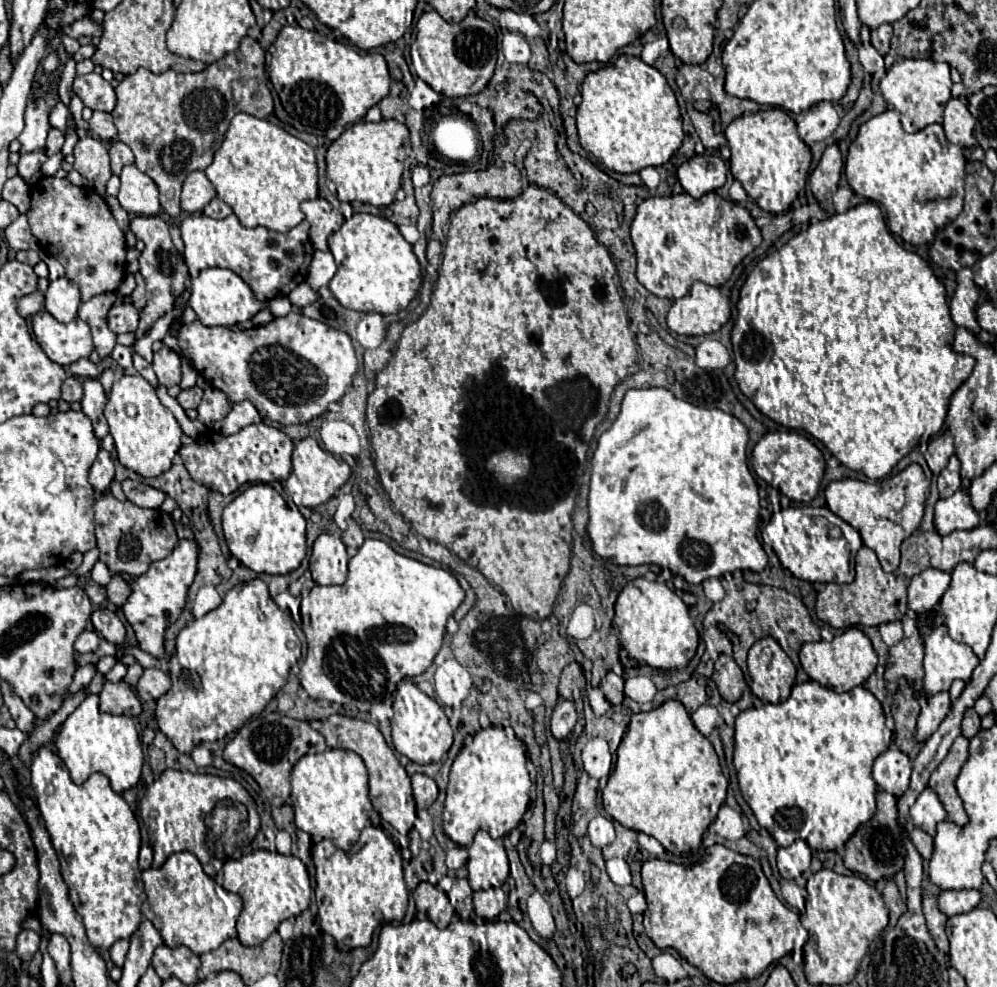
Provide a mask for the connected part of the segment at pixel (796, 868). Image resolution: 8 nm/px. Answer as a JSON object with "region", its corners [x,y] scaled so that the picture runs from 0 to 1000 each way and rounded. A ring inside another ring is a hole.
{"region":[[[798,851],[794,857],[780,859],[780,883],[788,892],[800,890],[812,877],[812,859],[806,851]]]}

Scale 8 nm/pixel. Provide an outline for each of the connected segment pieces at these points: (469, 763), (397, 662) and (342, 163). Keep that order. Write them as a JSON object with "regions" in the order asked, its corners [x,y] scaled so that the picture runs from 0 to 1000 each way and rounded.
{"regions":[[[[504,738],[481,740],[457,766],[445,813],[445,843],[447,847],[469,859],[479,841],[487,841],[495,851],[506,849],[516,841],[532,813],[532,784],[528,778],[526,754],[510,748]]],[[[375,545],[365,547],[365,551],[357,559],[357,563],[353,563],[351,569],[349,569],[347,590],[343,594],[322,594],[317,592],[311,598],[311,602],[303,606],[303,616],[301,616],[302,631],[305,644],[307,644],[307,650],[309,650],[307,669],[303,671],[301,681],[299,681],[299,689],[301,689],[303,697],[315,709],[329,709],[329,711],[337,711],[341,715],[357,715],[361,721],[369,721],[375,711],[379,711],[385,705],[393,703],[395,701],[395,695],[403,687],[415,687],[415,685],[421,685],[421,683],[427,681],[427,677],[433,673],[435,665],[439,663],[439,659],[443,655],[443,646],[445,646],[445,640],[447,640],[447,628],[465,610],[465,606],[467,606],[467,600],[463,598],[463,594],[459,592],[457,584],[451,578],[437,575],[437,573],[429,573],[429,571],[423,571],[423,569],[419,569],[415,565],[403,563],[403,561],[395,559],[385,547],[375,547]]],[[[363,122],[349,128],[327,154],[327,180],[337,193],[337,201],[341,205],[359,203],[375,209],[389,209],[401,190],[409,142],[409,130],[397,122],[383,122],[379,126]]]]}

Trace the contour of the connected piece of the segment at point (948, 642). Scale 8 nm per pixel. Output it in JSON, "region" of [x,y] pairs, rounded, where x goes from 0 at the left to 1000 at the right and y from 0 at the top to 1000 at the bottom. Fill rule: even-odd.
{"region":[[[935,616],[927,622],[921,622],[921,638],[927,648],[927,699],[931,703],[939,703],[943,699],[953,699],[953,693],[959,687],[965,687],[967,691],[973,689],[975,679],[983,671],[973,655],[967,655],[953,646],[951,636],[947,632],[937,632],[937,626],[943,624],[941,616]]]}

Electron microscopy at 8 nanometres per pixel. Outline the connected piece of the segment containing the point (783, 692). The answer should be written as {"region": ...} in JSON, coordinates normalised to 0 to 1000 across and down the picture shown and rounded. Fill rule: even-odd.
{"region":[[[776,646],[760,648],[750,661],[752,697],[764,711],[786,711],[798,691],[798,675]]]}

